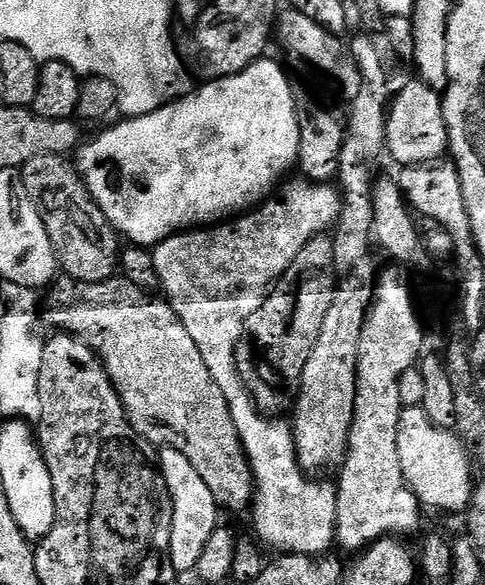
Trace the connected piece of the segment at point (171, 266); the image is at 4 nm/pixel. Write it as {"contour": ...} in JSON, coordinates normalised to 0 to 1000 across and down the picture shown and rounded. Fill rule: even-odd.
{"contour":[[[612,301],[606,311],[590,309],[561,335],[544,340],[528,356],[478,374],[466,376],[454,383],[441,383],[429,390],[392,390],[379,397],[355,400],[344,410],[330,414],[313,429],[315,443],[320,444],[320,458],[324,460],[324,479],[330,494],[340,494],[338,508],[344,511],[351,526],[361,533],[361,540],[377,554],[377,561],[386,561],[386,568],[394,574],[394,581],[402,581],[402,595],[410,595],[410,603],[419,609],[419,622],[427,622],[427,636],[435,636],[435,643],[443,643],[443,656],[452,656],[452,663],[460,670],[460,677],[468,677],[468,691],[476,701],[476,718],[485,721],[485,732],[493,738],[493,752],[501,759],[505,776],[513,783],[513,791],[522,802],[522,821],[526,826],[526,856],[518,865],[518,880],[522,879],[522,906],[520,911],[548,935],[557,933],[563,940],[579,940],[588,947],[635,947],[639,950],[670,950],[680,945],[678,938],[689,938],[691,921],[695,916],[695,834],[693,829],[670,824],[643,824],[643,815],[633,814],[631,805],[621,802],[612,790],[612,768],[604,757],[604,732],[594,720],[569,721],[573,718],[563,711],[548,711],[524,687],[524,682],[513,675],[513,668],[505,665],[497,651],[497,638],[489,634],[489,585],[497,579],[497,561],[505,556],[507,547],[518,540],[518,533],[526,533],[538,523],[538,515],[546,511],[559,491],[569,484],[571,477],[588,467],[588,460],[600,453],[616,438],[616,431],[633,417],[633,410],[641,410],[652,400],[670,400],[678,391],[693,388],[695,373],[703,368],[703,335],[697,320],[687,315],[664,315],[647,311],[627,301]]]}

